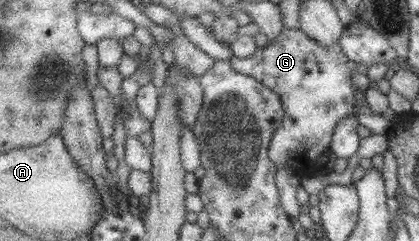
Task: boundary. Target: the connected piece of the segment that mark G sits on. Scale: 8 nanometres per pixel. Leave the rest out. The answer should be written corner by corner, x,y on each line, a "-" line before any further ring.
285,28
282,35
278,35
274,41
269,41
265,47
260,47
249,59
238,58
234,55
230,62
237,72
263,82
283,98
287,116
284,118
283,126
275,133
269,148
270,158
276,163
276,168
296,168
305,176
325,172
326,166
320,162
320,157
331,149
331,140
335,136
339,123
354,115
357,100
356,87
352,83
353,65
350,58
344,54
344,47
339,43
332,46
324,45
301,28

